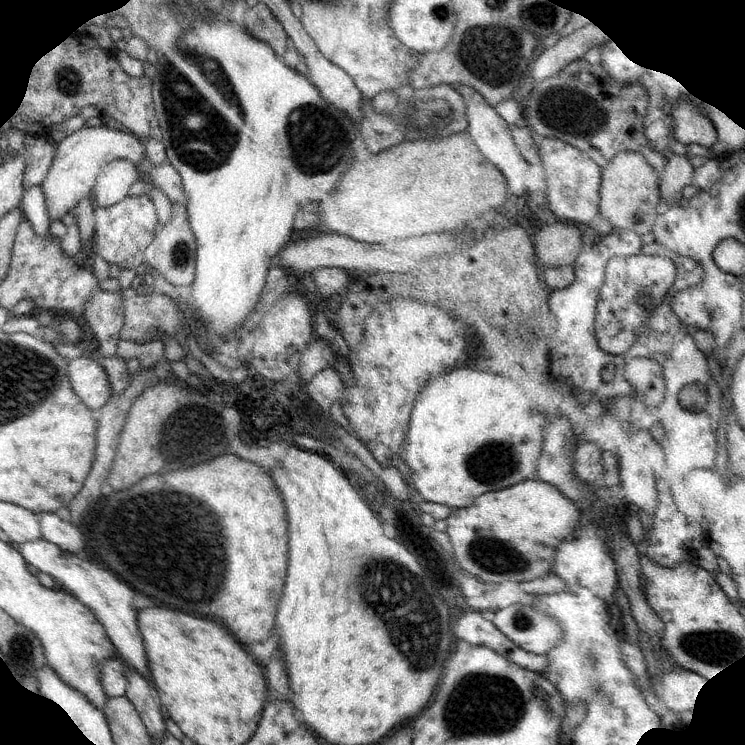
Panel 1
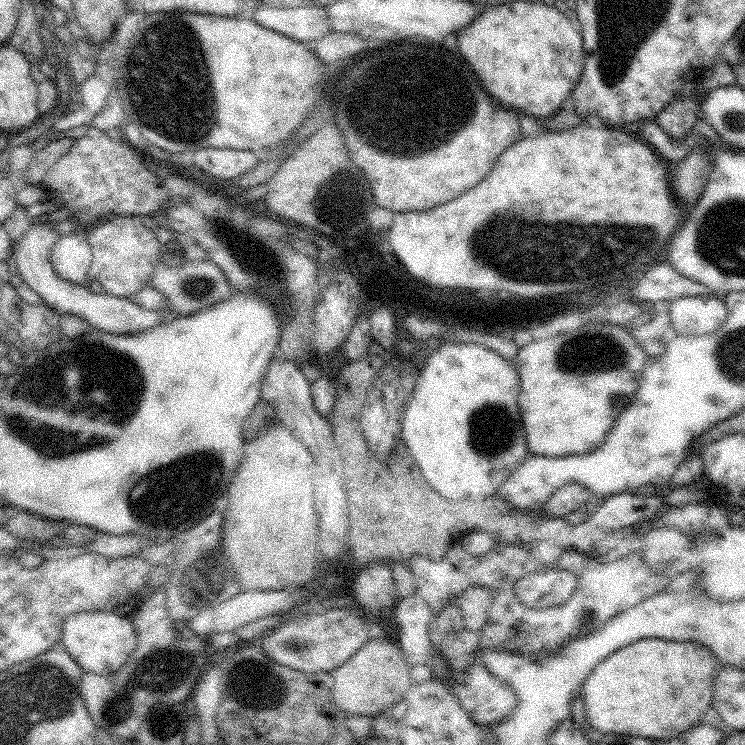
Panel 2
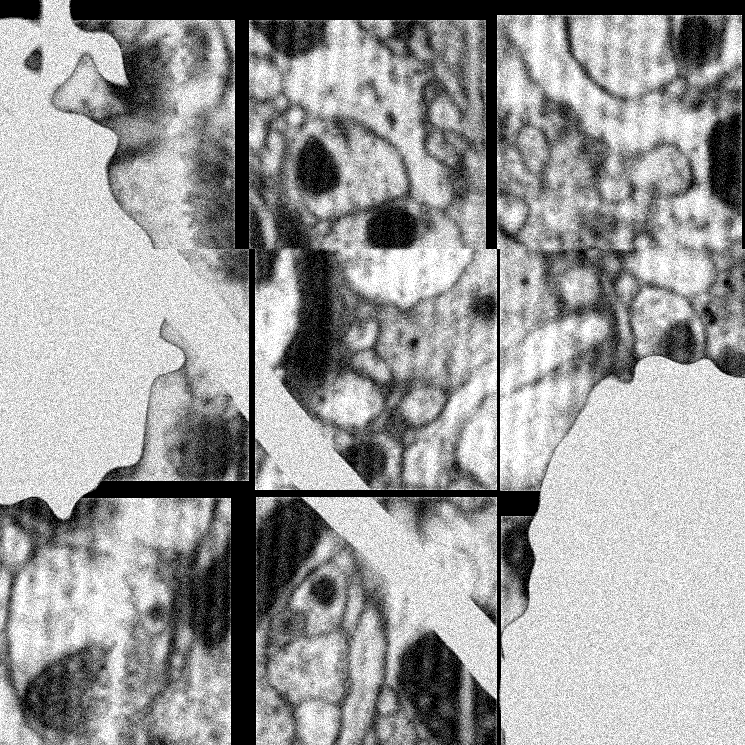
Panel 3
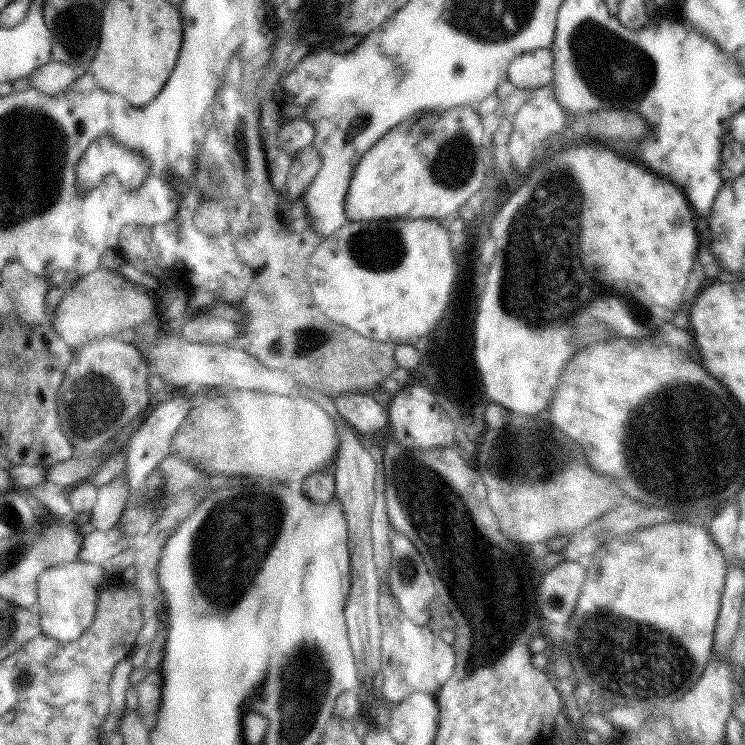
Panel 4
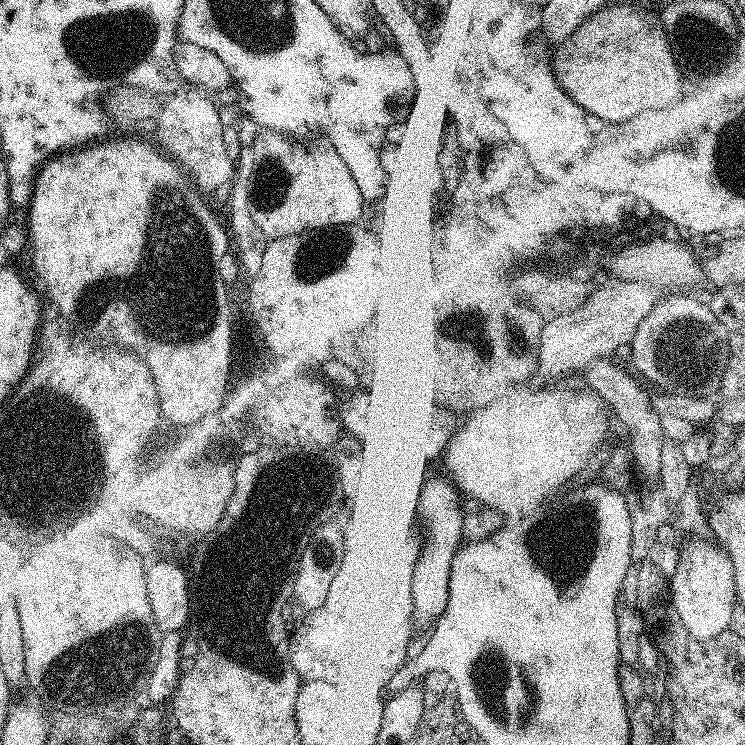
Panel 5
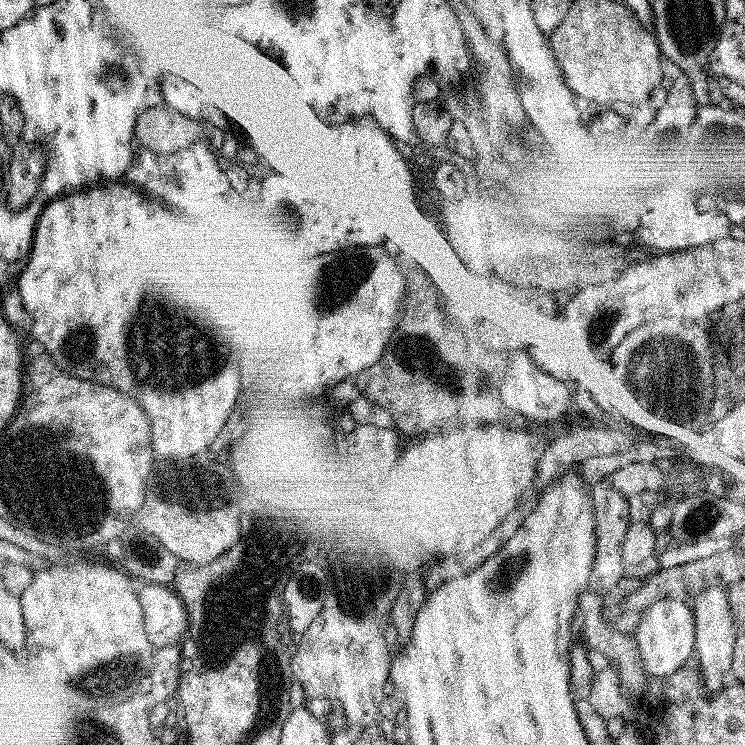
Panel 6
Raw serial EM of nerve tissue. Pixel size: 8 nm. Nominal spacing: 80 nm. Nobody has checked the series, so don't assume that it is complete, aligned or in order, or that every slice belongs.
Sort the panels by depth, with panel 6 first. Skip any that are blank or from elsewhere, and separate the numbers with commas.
6, 5, 4, 3, 2, 1

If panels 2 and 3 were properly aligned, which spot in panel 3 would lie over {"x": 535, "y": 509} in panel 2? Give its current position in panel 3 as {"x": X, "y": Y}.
{"x": 460, "y": 173}

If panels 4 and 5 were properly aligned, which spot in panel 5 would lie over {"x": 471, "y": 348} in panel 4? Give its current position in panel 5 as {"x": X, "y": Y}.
{"x": 236, "y": 356}

